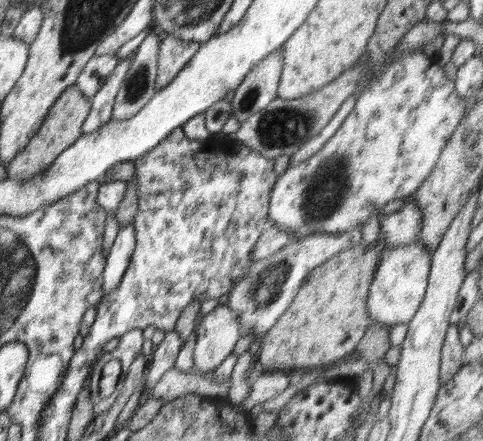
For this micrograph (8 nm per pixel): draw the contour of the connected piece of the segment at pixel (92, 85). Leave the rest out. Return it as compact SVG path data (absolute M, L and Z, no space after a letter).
M115 54L92 57L78 75L75 86L82 91L84 96L93 97L118 66L118 61L119 58Z

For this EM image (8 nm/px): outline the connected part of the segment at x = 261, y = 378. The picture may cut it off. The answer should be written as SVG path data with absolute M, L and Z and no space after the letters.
M259 371L252 382L252 392L238 405L239 410L251 411L256 404L275 401L285 394L289 382L290 372L263 372Z

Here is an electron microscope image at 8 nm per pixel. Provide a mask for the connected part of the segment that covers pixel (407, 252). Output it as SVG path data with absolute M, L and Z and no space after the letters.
M416 243L402 245L400 254L384 254L384 272L375 272L367 296L367 311L374 323L390 326L413 319L427 291L432 254L434 251Z

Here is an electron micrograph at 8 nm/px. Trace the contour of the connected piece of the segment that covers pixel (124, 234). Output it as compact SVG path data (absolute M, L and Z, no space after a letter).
M128 223L119 228L117 238L105 258L102 285L105 295L112 292L122 280L130 257L134 254L134 248L136 248L135 228L133 223Z

